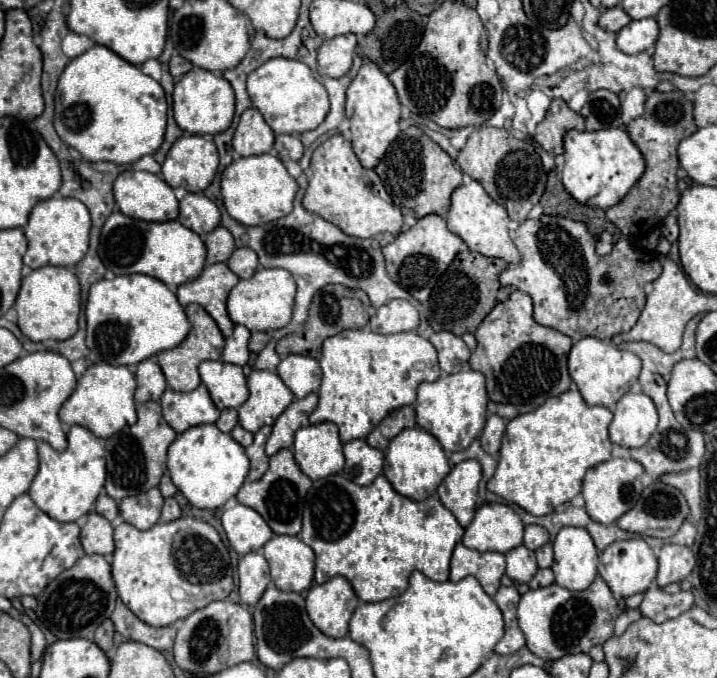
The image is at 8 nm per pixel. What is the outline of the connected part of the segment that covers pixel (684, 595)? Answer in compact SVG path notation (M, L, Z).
M650 587L644 593L644 601L640 605L640 613L654 623L664 623L686 613L694 603L694 595L690 591L680 591L674 595L662 593L658 587Z

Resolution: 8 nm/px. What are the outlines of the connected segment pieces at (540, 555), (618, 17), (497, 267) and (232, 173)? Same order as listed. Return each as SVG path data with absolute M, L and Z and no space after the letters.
M546 543L544 547L540 547L536 551L536 559L538 559L538 567L552 567L554 557L552 557L552 543Z
M610 7L610 9L604 9L602 15L600 15L600 27L606 29L606 31L620 31L624 25L628 25L632 19L624 13L622 7Z
M462 249L456 259L450 263L446 273L436 283L432 295L430 295L430 317L428 323L434 331L452 331L454 335L474 333L482 319L492 311L492 307L500 301L504 301L512 289L502 287L498 283L498 275L508 267L502 259L490 259L484 255L478 255L470 249Z
M272 153L240 157L222 171L222 199L228 215L242 225L262 225L286 217L298 191L296 179L286 171L282 161Z

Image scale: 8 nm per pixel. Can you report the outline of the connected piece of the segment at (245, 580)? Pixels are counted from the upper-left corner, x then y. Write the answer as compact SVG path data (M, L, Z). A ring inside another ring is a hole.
M260 551L246 553L238 563L238 577L240 577L240 585L238 585L240 601L244 605L256 605L270 583L268 563L264 555Z

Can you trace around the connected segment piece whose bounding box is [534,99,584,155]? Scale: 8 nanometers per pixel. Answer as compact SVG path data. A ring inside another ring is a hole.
M552 99L546 117L536 125L534 141L550 155L560 155L564 151L562 137L570 129L582 131L584 119L578 113L574 113L562 99Z

